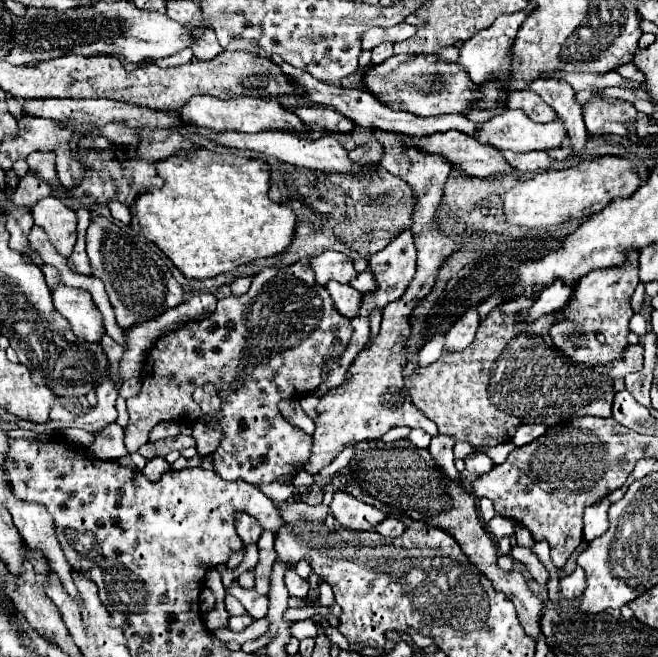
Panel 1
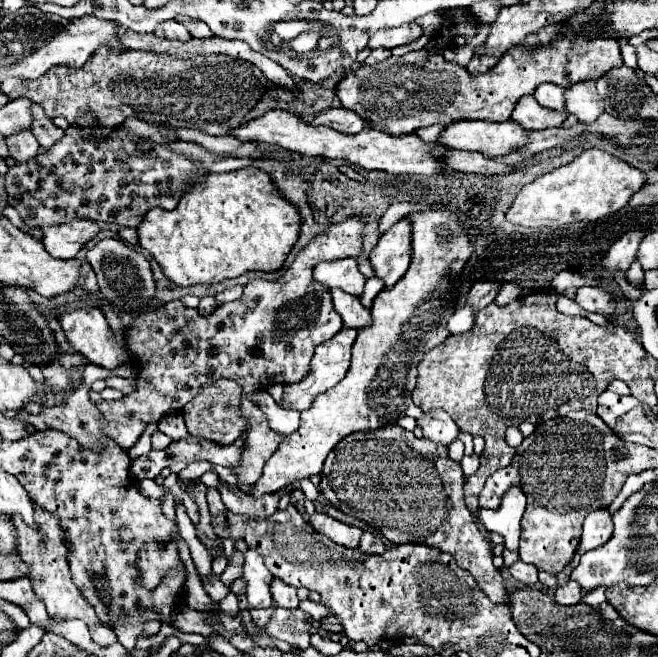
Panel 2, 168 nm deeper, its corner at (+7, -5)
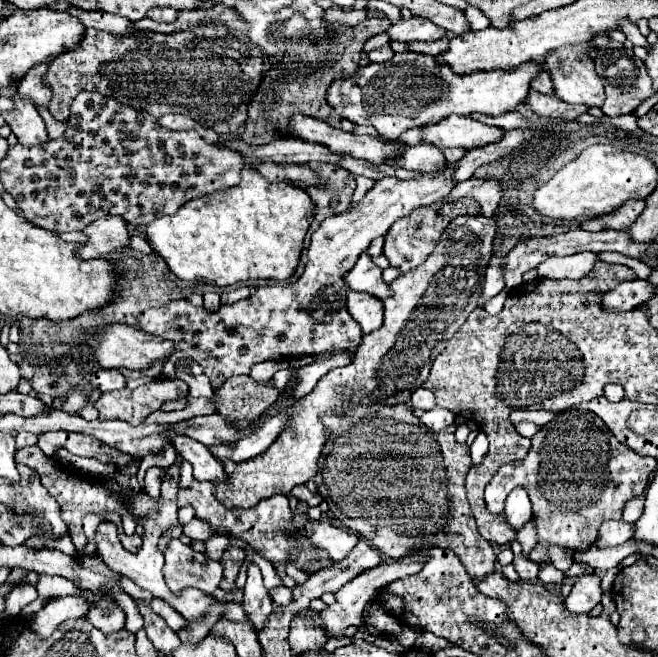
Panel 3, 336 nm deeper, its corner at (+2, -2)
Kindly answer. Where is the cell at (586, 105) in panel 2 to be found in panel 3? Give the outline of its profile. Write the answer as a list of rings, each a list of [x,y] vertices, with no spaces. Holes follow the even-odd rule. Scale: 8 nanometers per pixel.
[[[581,43],[581,45],[569,45],[569,47],[559,47],[555,51],[549,51],[545,57],[545,69],[551,75],[555,95],[565,101],[565,103],[583,103],[589,107],[601,107],[605,101],[605,91],[599,75],[595,73],[593,61],[589,57],[593,43]]]

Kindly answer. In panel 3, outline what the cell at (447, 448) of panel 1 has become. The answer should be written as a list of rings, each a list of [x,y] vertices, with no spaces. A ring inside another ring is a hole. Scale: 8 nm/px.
[[[417,387],[413,391],[413,395],[411,395],[411,405],[429,411],[429,409],[435,407],[435,395],[429,389],[425,389],[425,387]]]

